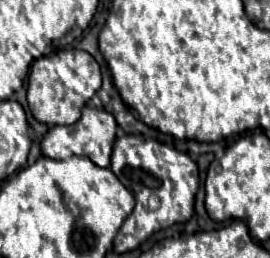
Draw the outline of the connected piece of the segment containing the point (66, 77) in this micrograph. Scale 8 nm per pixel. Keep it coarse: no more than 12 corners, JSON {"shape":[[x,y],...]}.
{"shape":[[84,50],[42,56],[28,106],[42,124],[74,124],[100,88]]}

